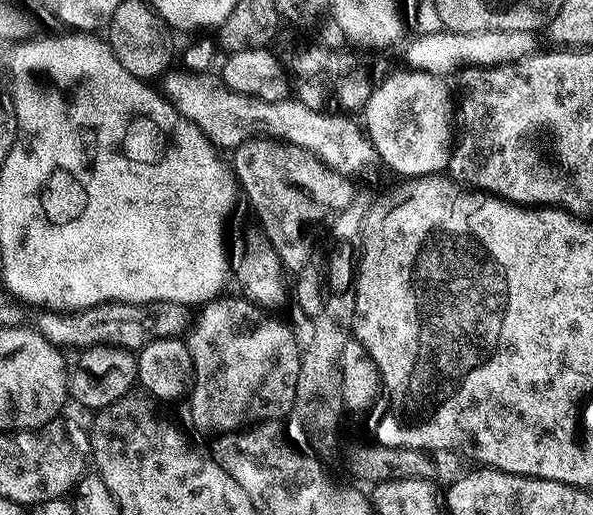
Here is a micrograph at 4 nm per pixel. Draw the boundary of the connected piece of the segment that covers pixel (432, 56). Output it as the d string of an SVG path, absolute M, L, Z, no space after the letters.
M446 29L418 36L405 51L406 65L410 70L427 72L429 75L447 77L453 69L490 68L508 65L536 52L536 36L530 31L481 31L463 34Z

